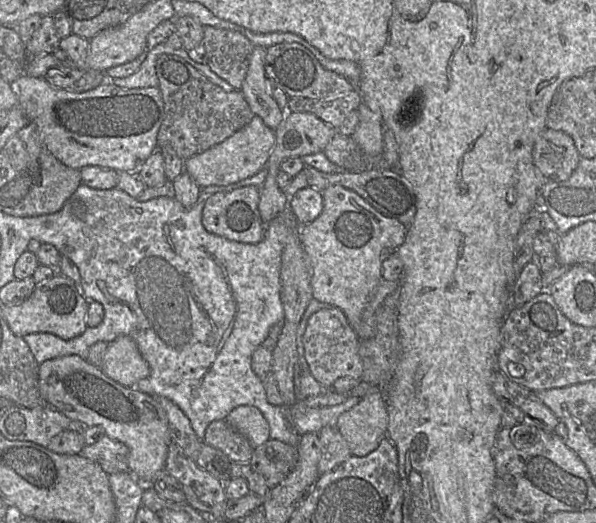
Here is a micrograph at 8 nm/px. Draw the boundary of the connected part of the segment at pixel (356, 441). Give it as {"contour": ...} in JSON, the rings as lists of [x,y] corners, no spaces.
{"contour":[[[373,387],[337,421],[341,435],[355,456],[366,456],[387,437],[388,409],[384,390]]]}

